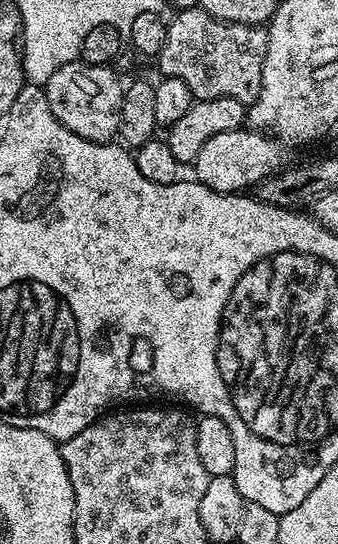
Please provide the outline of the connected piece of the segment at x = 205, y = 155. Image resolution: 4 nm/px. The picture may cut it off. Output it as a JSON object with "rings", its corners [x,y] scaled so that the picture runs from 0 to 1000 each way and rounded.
{"rings":[[[743,233],[657,241],[657,248],[633,248],[598,263],[598,278],[586,278],[574,298],[577,331],[657,357],[743,349],[775,329],[843,309],[837,272],[843,268],[820,254]]]}

